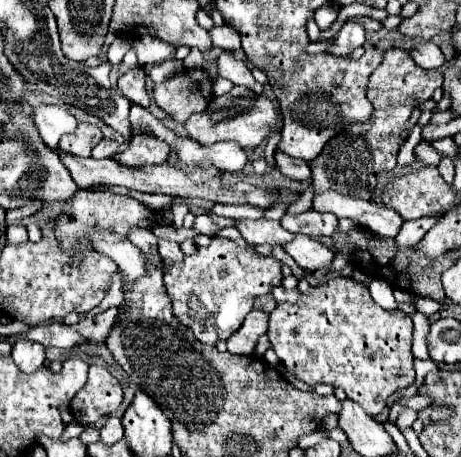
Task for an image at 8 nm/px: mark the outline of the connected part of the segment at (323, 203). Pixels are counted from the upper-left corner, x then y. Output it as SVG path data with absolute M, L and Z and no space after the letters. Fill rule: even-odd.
M335 190L321 192L313 198L313 210L331 212L337 218L349 218L361 226L371 228L379 236L397 236L401 228L401 216L385 206L375 206L371 200L355 196L343 196Z

